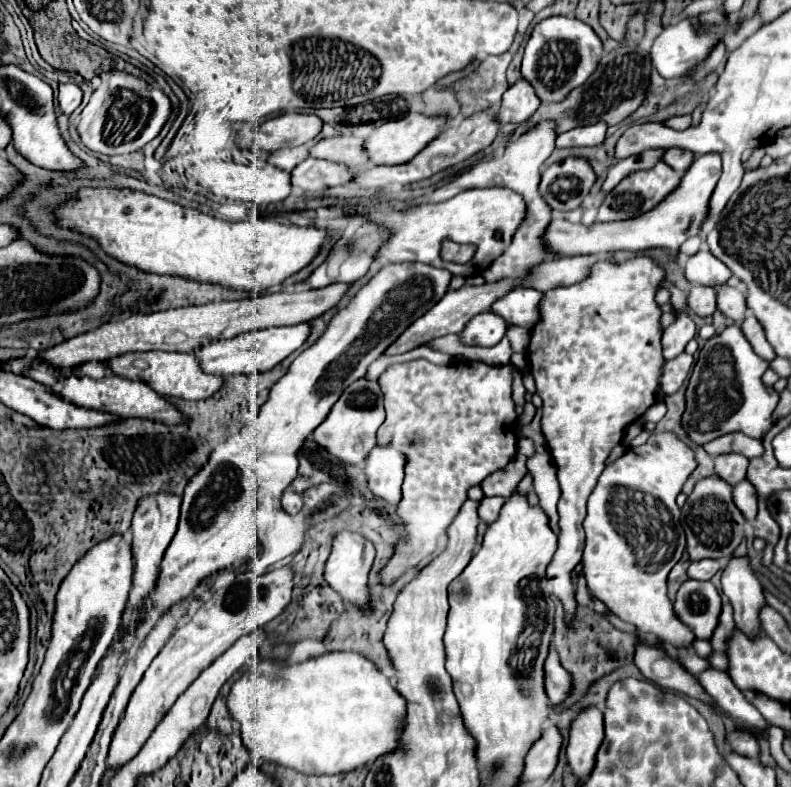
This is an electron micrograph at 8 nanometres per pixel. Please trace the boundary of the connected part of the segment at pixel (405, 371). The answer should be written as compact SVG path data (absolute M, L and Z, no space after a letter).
M414 360L406 364L394 364L380 374L378 384L384 394L386 422L378 430L378 442L386 444L390 440L398 444L420 442L408 454L406 478L402 484L402 500L398 504L398 514L404 522L406 540L398 542L394 556L380 572L382 580L388 584L400 574L414 568L422 558L434 554L436 540L458 514L458 506L466 500L466 490L479 485L486 476L504 470L516 454L516 404L512 400L512 382L514 382L514 364L508 366L488 366L484 362L460 360L448 366L434 366L426 360Z

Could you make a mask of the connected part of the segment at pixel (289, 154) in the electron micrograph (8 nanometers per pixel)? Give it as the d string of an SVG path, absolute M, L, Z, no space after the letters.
M308 144L300 148L284 148L280 152L272 152L268 156L268 162L276 168L284 168L286 172L292 170L296 164L300 164L304 158L308 158Z

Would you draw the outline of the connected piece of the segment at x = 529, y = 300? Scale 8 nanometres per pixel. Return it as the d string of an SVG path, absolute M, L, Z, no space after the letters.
M516 288L504 298L496 300L492 304L492 310L510 324L536 324L540 318L538 314L540 298L542 298L542 292L538 290Z

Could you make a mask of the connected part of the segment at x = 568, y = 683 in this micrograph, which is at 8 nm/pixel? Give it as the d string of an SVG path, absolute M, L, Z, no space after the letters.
M552 650L550 656L546 658L544 672L546 672L546 694L548 694L550 702L554 706L558 706L572 692L572 676L562 668L556 650Z

